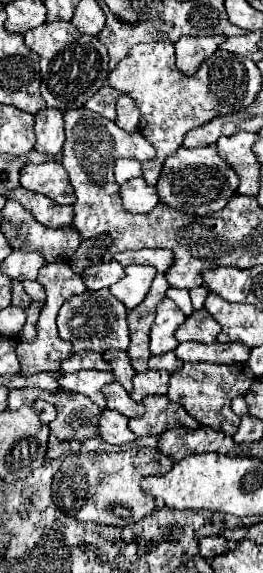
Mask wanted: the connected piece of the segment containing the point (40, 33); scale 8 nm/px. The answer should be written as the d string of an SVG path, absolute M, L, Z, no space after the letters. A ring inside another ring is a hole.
M45 22L33 30L29 30L25 36L25 44L39 54L39 64L41 64L41 94L47 102L49 108L57 108L61 112L65 112L67 108L81 108L105 82L107 82L107 74L109 74L109 66L107 66L107 50L105 46L99 42L97 36L87 36L81 34L71 22Z

